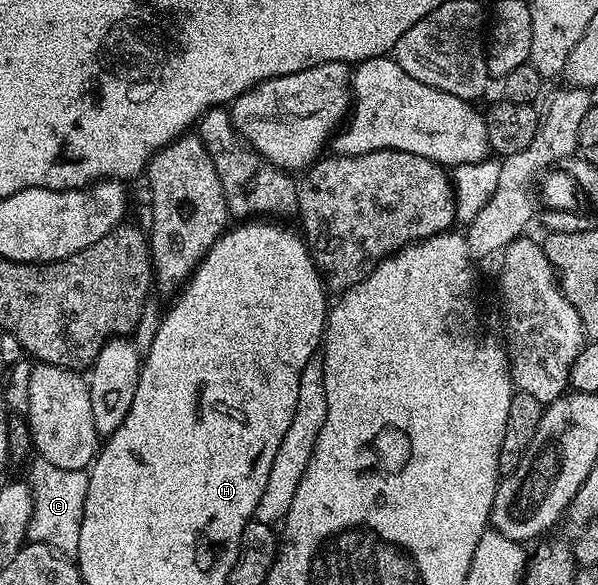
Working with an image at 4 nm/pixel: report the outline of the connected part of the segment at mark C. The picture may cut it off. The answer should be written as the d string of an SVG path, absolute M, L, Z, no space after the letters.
M39 458L33 460L30 479L32 518L28 523L27 539L50 546L61 554L74 554L78 550L78 533L82 531L88 472L85 469L64 470Z

